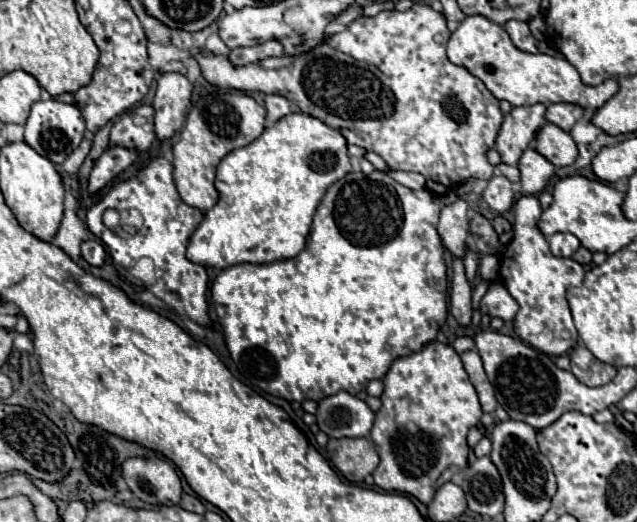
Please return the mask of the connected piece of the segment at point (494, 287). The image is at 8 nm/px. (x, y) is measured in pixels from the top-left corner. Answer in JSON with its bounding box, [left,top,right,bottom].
[479,283,519,321]

